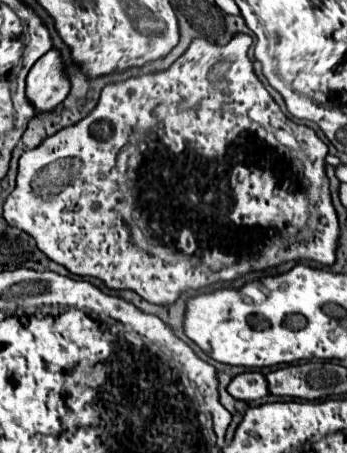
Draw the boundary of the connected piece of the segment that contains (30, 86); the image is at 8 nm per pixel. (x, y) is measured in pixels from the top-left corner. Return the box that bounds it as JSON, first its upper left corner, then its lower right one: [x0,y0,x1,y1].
[25,50,69,112]

